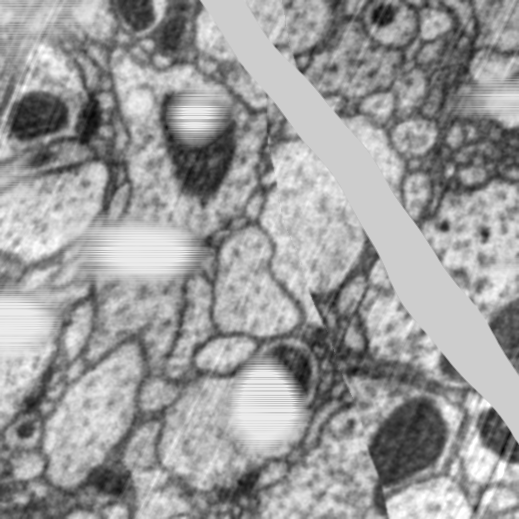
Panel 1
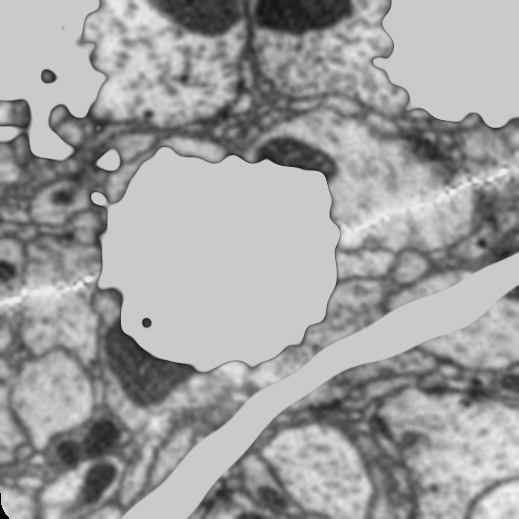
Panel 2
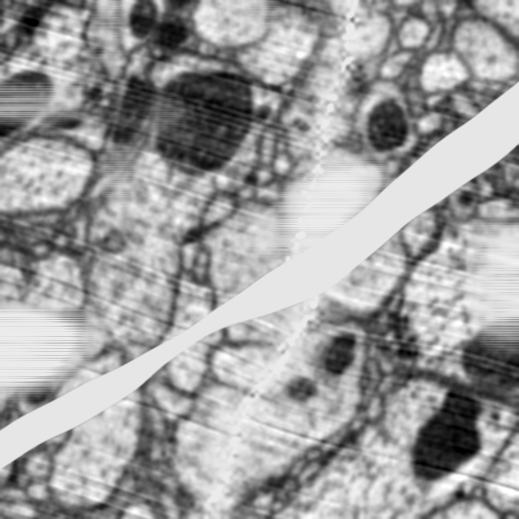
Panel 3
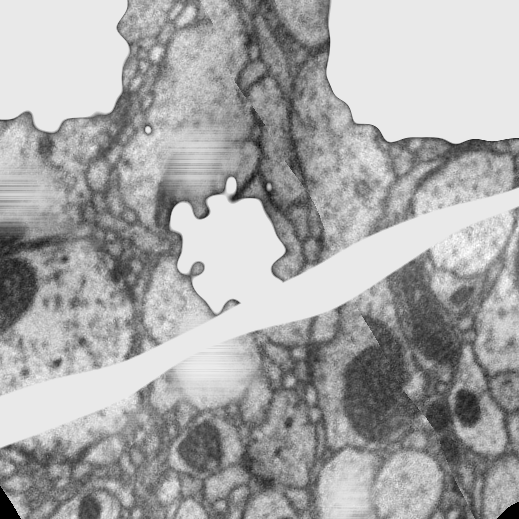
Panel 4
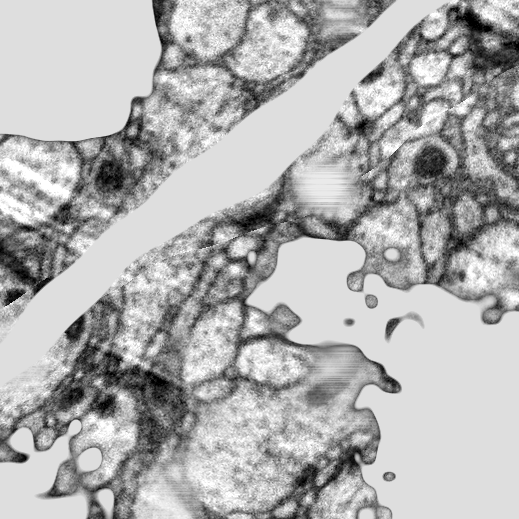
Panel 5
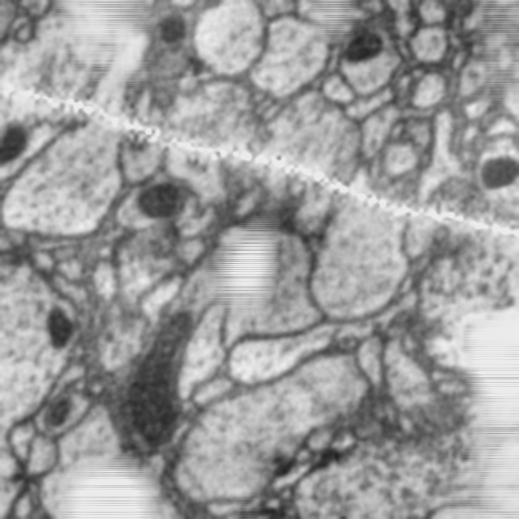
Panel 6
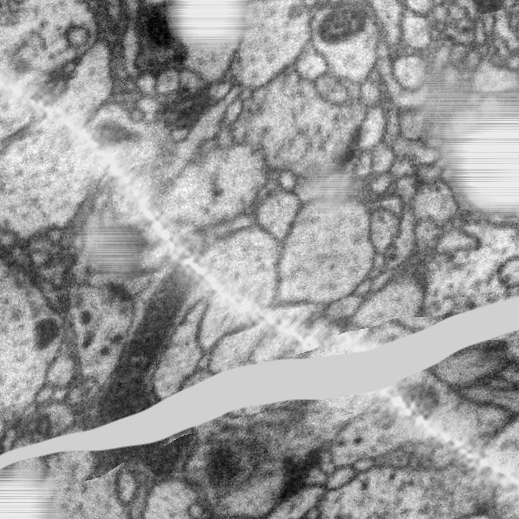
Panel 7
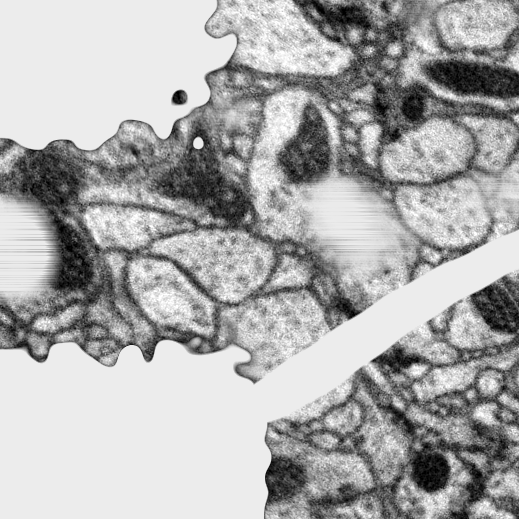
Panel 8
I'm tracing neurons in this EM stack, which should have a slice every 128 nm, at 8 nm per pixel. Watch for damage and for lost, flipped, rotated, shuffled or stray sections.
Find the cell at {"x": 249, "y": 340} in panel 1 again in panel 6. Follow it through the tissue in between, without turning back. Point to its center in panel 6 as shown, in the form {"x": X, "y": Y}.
{"x": 256, "y": 361}

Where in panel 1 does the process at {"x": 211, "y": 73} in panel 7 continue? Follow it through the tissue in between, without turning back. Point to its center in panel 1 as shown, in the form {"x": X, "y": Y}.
{"x": 264, "y": 8}

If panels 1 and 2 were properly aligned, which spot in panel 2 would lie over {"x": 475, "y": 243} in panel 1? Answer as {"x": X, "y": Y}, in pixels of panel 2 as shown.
{"x": 140, "y": 72}

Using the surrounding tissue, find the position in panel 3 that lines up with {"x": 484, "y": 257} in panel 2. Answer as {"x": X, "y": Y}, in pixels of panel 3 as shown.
{"x": 143, "y": 468}

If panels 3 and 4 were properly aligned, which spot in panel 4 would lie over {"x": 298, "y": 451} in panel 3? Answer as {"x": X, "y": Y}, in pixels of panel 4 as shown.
{"x": 155, "y": 112}

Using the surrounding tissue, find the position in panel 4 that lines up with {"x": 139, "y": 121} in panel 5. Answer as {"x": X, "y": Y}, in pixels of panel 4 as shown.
{"x": 399, "y": 329}

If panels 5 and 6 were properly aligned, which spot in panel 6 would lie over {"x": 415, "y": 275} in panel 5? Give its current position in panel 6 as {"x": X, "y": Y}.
{"x": 393, "y": 265}

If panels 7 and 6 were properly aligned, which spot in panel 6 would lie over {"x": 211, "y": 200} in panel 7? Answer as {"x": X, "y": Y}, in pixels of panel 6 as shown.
{"x": 247, "y": 213}

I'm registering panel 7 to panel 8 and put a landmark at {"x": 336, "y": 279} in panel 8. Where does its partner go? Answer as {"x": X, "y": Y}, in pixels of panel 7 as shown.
{"x": 303, "y": 183}

